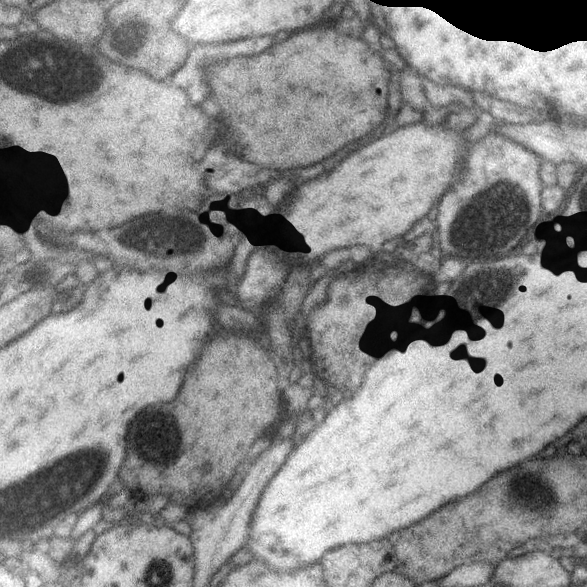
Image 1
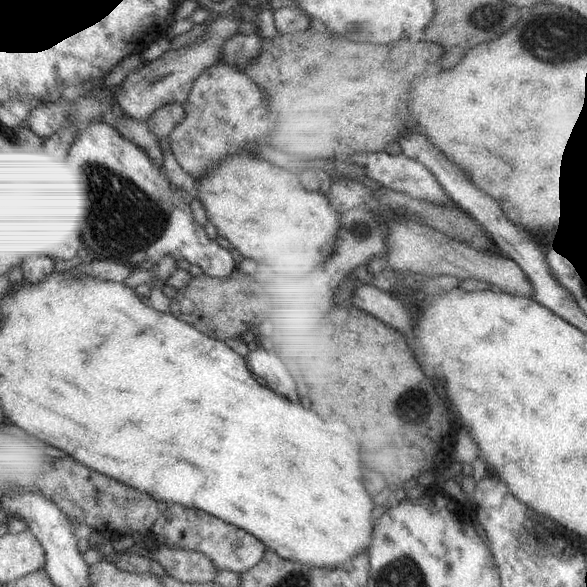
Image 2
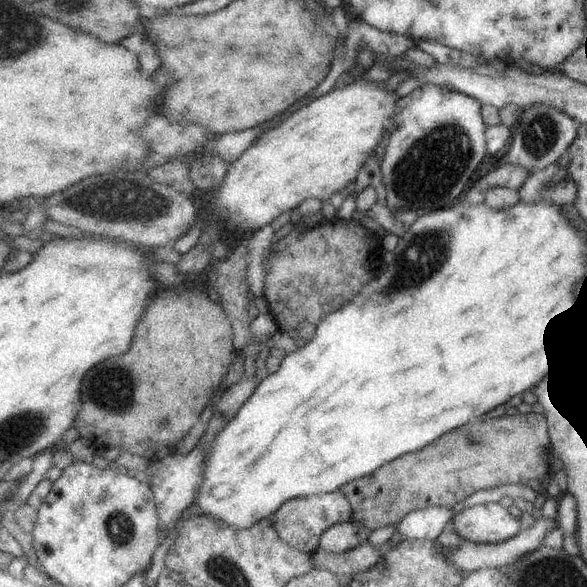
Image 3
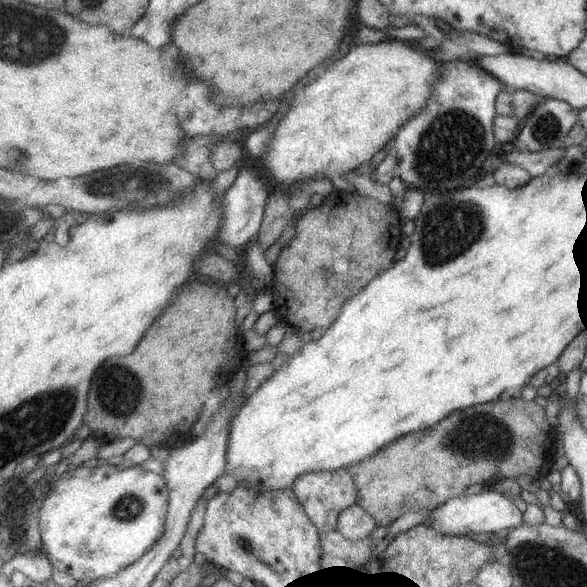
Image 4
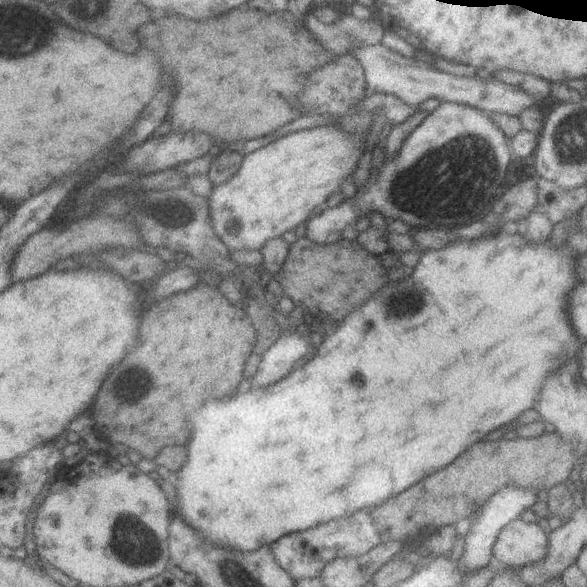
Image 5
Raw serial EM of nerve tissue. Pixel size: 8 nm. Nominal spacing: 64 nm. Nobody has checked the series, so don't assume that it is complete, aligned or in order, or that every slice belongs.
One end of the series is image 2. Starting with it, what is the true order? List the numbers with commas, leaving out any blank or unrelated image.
2, 5, 3, 1, 4

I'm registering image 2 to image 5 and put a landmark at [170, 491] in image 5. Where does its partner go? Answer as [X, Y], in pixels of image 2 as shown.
[369, 517]

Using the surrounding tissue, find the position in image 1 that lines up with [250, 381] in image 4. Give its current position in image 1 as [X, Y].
[292, 442]

